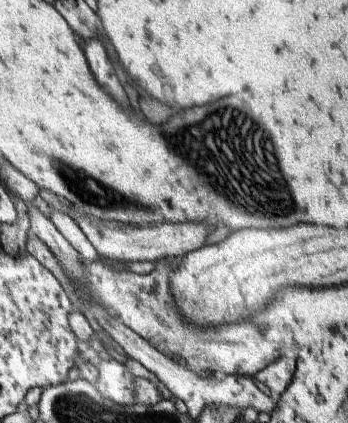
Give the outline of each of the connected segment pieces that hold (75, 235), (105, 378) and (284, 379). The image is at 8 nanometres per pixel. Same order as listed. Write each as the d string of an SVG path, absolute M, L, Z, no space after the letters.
M57 210L51 215L51 219L60 231L60 234L74 247L76 252L80 253L84 260L86 259L90 263L94 263L101 259L94 245L88 240L84 231L69 214Z
M112 358L110 361L102 360L98 365L99 378L94 386L105 399L110 399L119 405L134 405L134 381L132 374Z
M283 354L274 362L269 363L268 366L265 366L264 370L259 370L254 378L268 386L271 399L274 402L280 402L281 396L292 380L296 365L295 358Z

